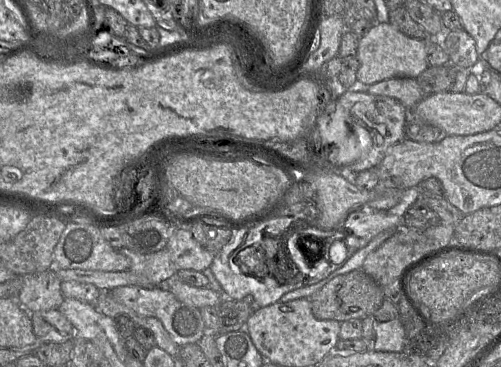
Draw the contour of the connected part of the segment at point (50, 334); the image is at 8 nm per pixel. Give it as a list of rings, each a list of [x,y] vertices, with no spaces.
[[[58,309],[32,312],[30,319],[40,343],[63,343],[76,339],[73,325]]]

